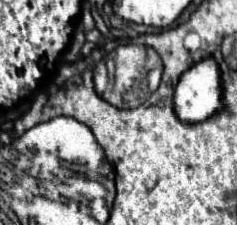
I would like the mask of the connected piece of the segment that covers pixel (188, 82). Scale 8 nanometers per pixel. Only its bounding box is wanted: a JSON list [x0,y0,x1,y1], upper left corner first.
[175,59,221,123]

